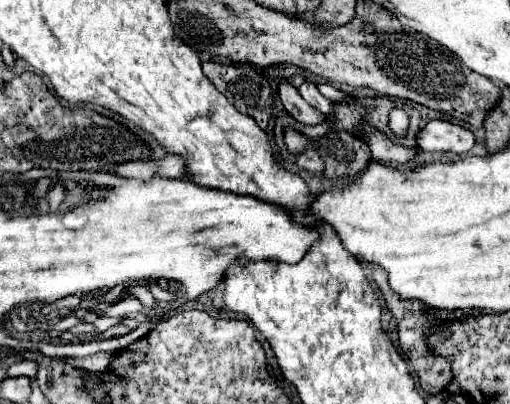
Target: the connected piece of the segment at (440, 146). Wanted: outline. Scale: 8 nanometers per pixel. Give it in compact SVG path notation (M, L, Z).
M429 120L417 132L417 146L423 152L455 152L465 154L473 148L475 136L467 128L455 126L445 120Z

